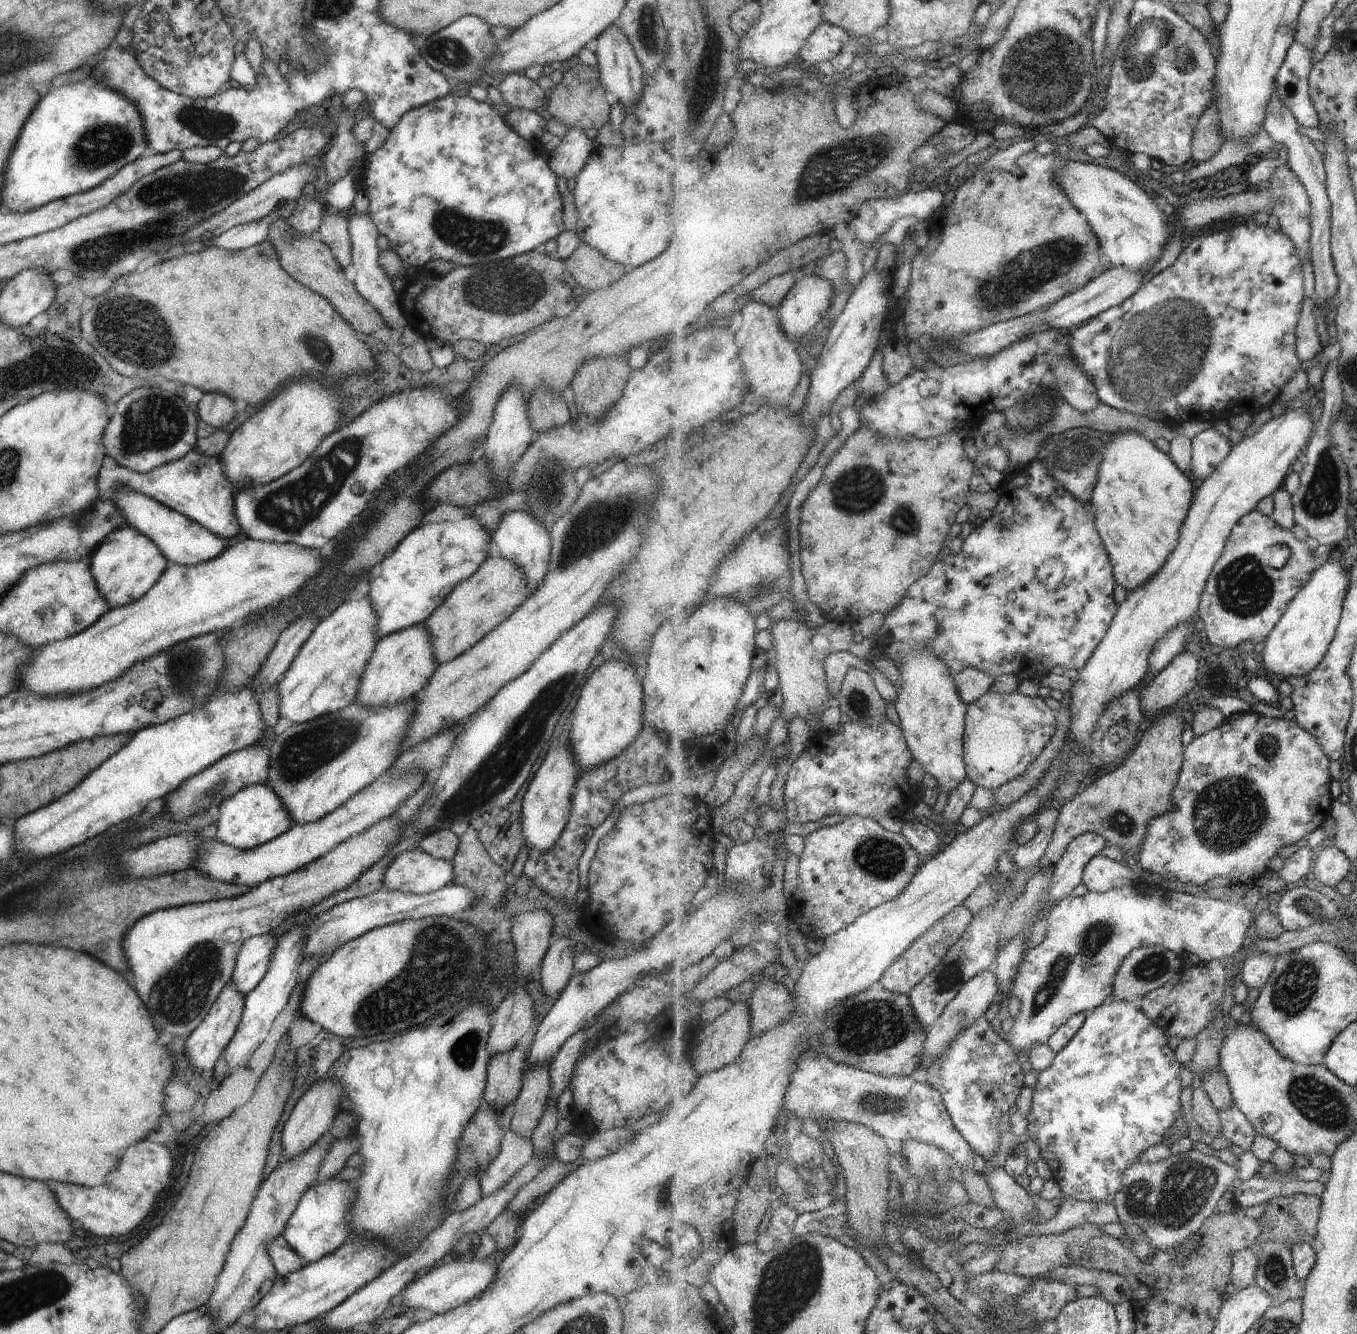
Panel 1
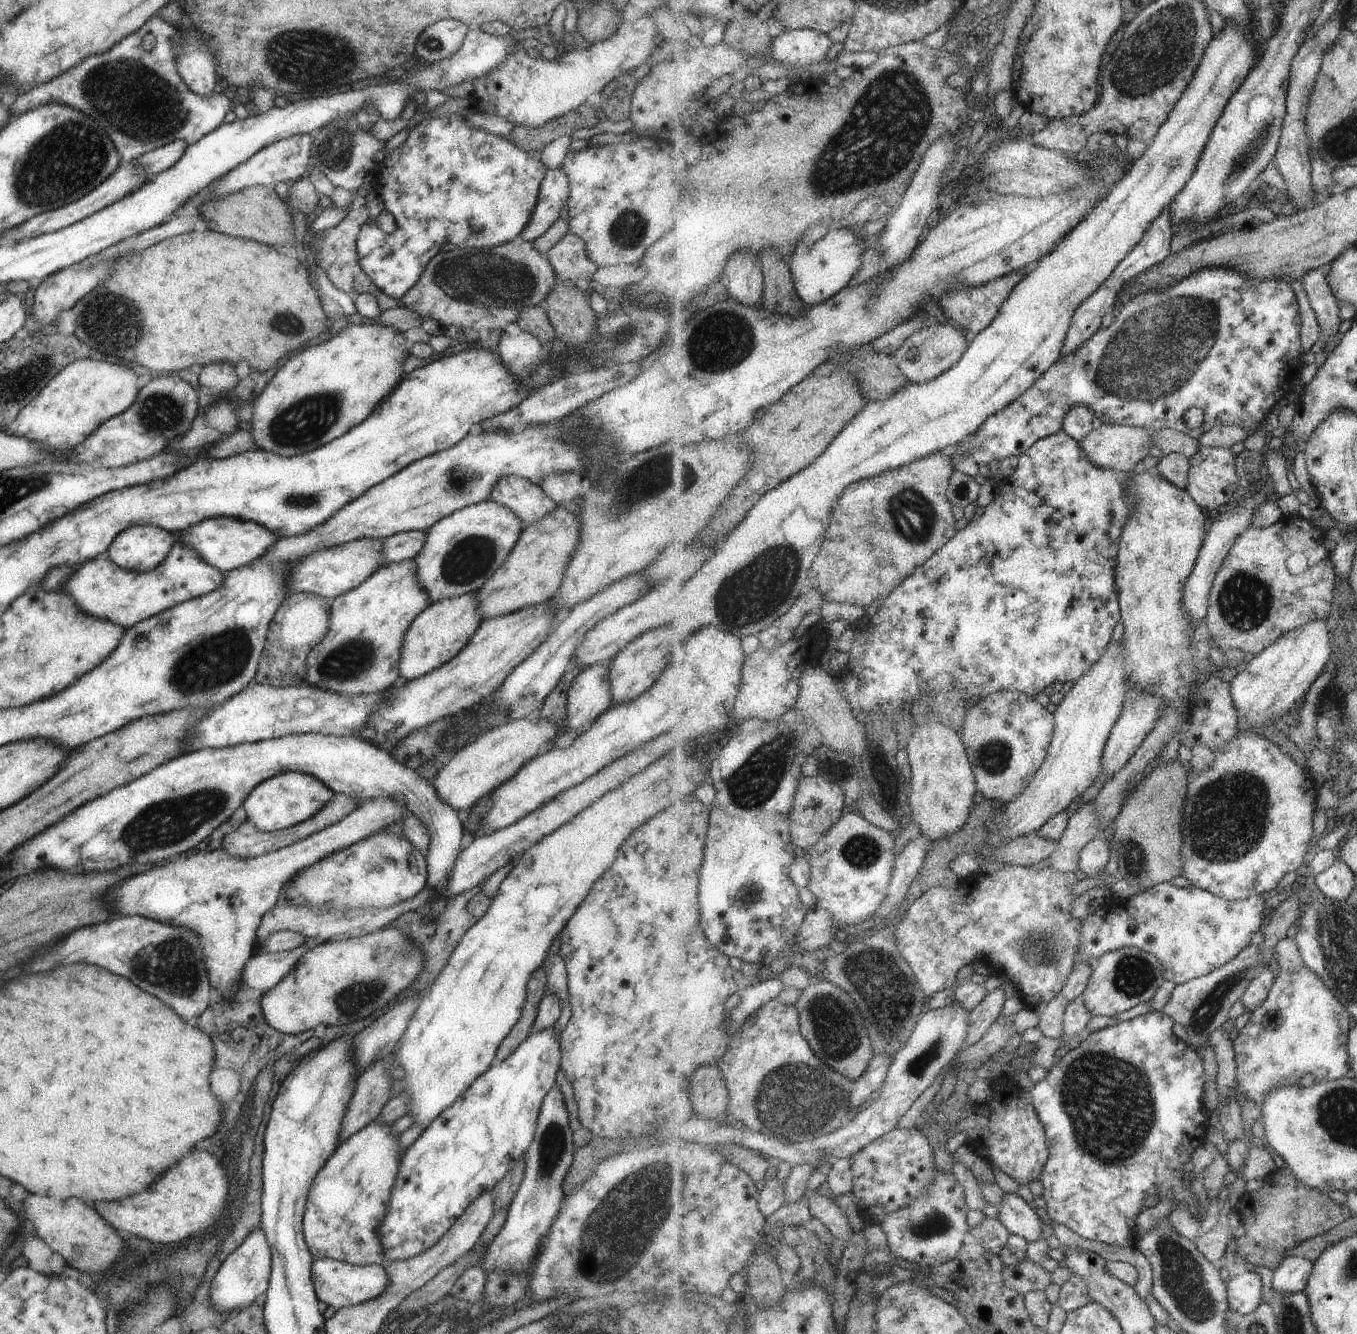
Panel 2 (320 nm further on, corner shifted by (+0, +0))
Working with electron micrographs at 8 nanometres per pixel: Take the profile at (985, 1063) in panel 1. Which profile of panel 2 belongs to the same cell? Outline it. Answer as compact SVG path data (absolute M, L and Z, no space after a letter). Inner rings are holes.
M1016 1192L1005 1193L1003 1202L997 1206L999 1220L1013 1234L1023 1237L1028 1243L1038 1242L1043 1236L1046 1217L1025 1202Z

